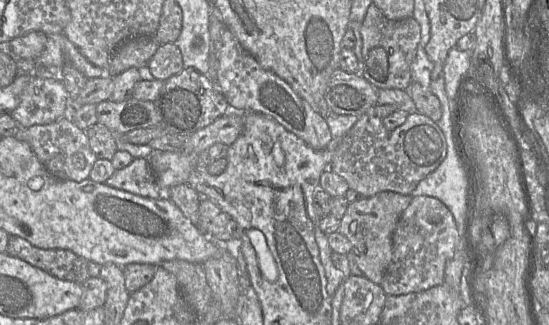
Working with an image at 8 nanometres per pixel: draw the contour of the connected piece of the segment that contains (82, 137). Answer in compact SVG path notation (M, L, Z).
M62 117L51 124L23 128L20 130L18 139L27 142L44 168L60 180L81 182L89 179L97 160L90 148L86 132L76 127L68 117Z

